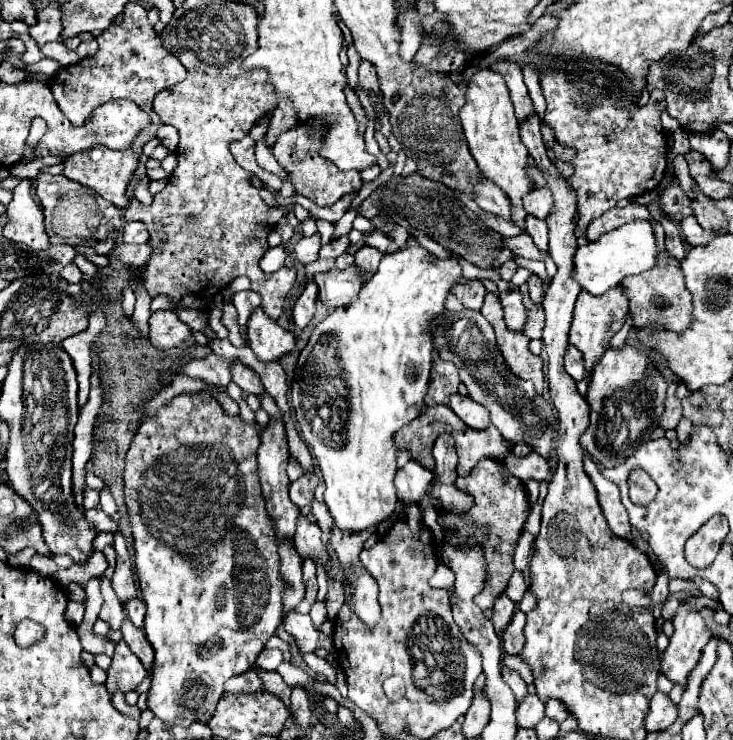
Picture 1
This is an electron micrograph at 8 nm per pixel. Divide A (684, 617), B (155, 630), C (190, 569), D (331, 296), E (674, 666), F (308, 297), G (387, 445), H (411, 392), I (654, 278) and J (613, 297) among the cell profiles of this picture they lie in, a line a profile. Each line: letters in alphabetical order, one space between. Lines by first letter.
A E
B C
D
F
G H
I
J

